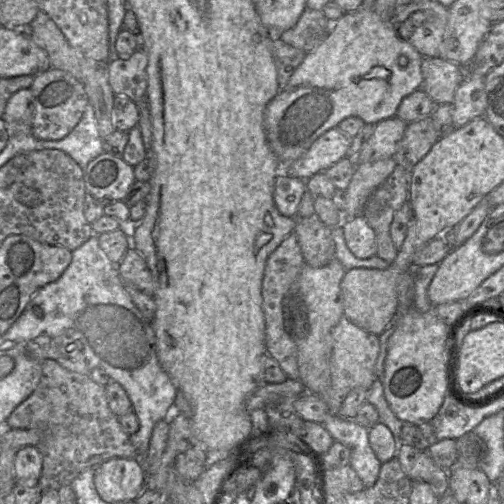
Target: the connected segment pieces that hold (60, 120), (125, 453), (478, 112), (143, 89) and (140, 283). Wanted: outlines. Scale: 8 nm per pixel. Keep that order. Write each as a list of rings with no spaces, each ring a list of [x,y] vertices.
[[[51,67],[35,74],[30,89],[34,99],[32,134],[41,140],[64,138],[78,124],[88,104],[83,84],[61,69]]]
[[[47,359],[42,364],[42,376],[34,392],[11,413],[6,425],[12,429],[39,429],[42,438],[37,448],[42,455],[42,471],[38,486],[42,493],[58,491],[70,485],[83,471],[97,468],[112,458],[136,458],[137,451],[116,416],[109,408],[105,386],[94,382],[90,375],[69,371],[56,361]]]
[[[484,77],[464,80],[456,89],[452,105],[454,125],[462,127],[475,118],[485,115],[488,94]]]
[[[139,47],[129,58],[117,57],[109,62],[109,83],[115,95],[128,96],[132,101],[146,99],[148,86],[148,55]]]
[[[130,246],[127,249],[117,267],[124,283],[131,284],[143,293],[153,297],[154,286],[152,274],[145,259],[134,247]]]

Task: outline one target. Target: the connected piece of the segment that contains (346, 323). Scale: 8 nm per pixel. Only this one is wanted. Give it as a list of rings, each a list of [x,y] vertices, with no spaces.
[[[343,316],[332,330],[332,339],[331,381],[333,388],[342,397],[346,397],[356,387],[370,390],[376,379],[375,365],[380,353],[379,336],[359,328]]]

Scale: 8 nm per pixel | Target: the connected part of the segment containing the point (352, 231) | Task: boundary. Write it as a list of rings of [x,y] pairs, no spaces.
[[[363,215],[342,222],[344,238],[352,254],[359,259],[368,259],[377,255],[375,231]]]

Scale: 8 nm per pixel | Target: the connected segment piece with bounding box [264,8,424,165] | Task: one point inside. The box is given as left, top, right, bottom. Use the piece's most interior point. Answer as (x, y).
(363, 68)

